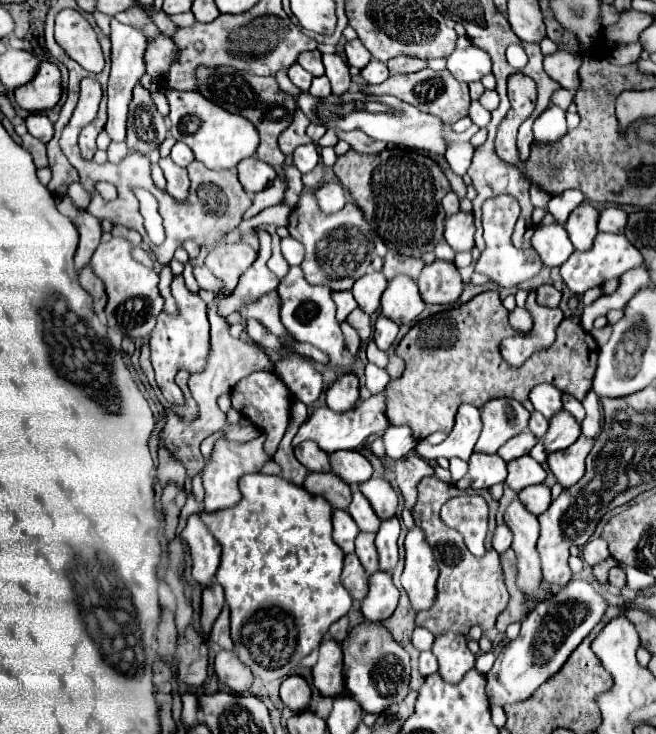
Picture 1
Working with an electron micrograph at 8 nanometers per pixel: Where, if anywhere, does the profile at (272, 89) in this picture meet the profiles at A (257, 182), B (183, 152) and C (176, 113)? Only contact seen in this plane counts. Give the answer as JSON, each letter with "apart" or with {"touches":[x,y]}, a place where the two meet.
{"A":{"touches":[266,163]},"B":"apart","C":{"touches":[234,113]}}

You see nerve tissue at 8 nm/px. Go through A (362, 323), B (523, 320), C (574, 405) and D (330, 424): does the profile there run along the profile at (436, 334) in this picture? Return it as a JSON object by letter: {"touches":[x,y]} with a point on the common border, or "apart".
{"A":"apart","B":{"touches":[511,325]},"C":{"touches":[572,395]},"D":{"touches":[385,408]}}

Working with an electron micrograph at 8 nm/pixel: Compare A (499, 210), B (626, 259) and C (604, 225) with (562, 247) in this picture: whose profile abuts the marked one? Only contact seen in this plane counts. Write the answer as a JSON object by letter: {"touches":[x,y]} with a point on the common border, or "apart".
{"A":{"touches":[539,255]},"B":{"touches":[567,258]},"C":"apart"}

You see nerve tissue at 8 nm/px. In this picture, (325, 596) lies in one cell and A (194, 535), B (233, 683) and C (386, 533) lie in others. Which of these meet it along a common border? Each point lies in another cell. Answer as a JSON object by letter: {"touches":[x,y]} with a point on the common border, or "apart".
{"A":{"touches":[215,539]},"B":{"touches":[245,665]},"C":"apart"}

